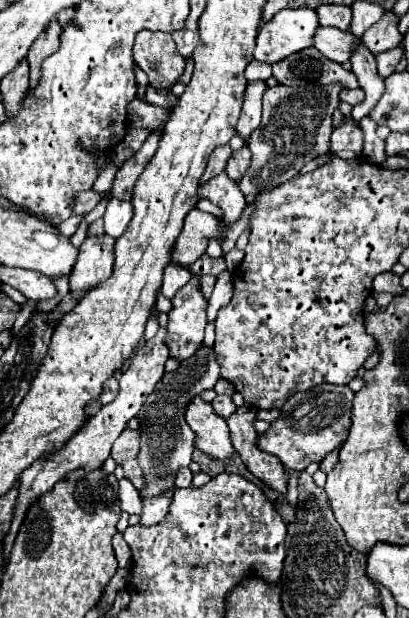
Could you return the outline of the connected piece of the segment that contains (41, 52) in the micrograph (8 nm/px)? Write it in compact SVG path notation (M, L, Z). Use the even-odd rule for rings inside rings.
M51 18L49 26L37 36L37 40L33 42L33 46L29 48L29 66L31 66L31 88L37 86L39 76L41 76L41 62L51 56L57 46L59 46L59 34L61 34L61 26L57 22L57 18Z

